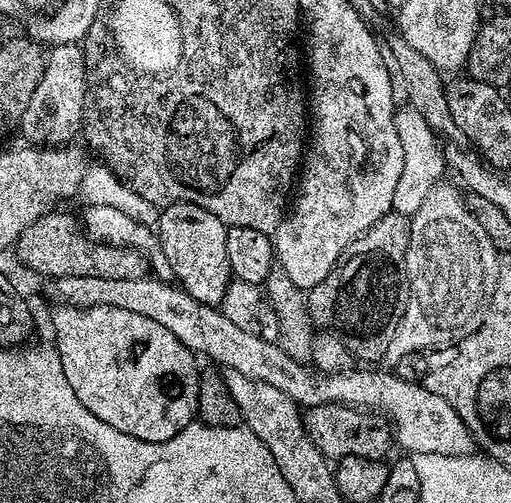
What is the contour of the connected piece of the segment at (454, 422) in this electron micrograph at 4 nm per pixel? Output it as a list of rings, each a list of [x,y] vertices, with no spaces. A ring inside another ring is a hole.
[[[65,276],[50,283],[56,303],[81,308],[125,308],[129,312],[137,312],[137,316],[149,316],[149,320],[157,320],[161,328],[169,328],[169,332],[173,332],[173,336],[177,336],[177,340],[181,340],[181,344],[188,346],[196,355],[204,354],[216,362],[212,362],[216,367],[241,372],[241,376],[249,376],[249,380],[261,380],[278,391],[285,392],[285,396],[292,398],[300,408],[336,402],[341,406],[354,406],[357,410],[374,412],[386,419],[397,446],[399,442],[400,448],[408,455],[461,456],[476,449],[475,440],[461,416],[457,416],[455,409],[444,398],[429,392],[418,381],[400,378],[395,372],[386,374],[383,370],[375,370],[379,368],[356,368],[348,374],[321,374],[318,370],[293,360],[293,356],[285,356],[278,342],[255,330],[237,328],[237,324],[223,315],[222,309],[201,304],[178,285],[170,285],[166,286],[163,280],[155,276],[133,280]]]

